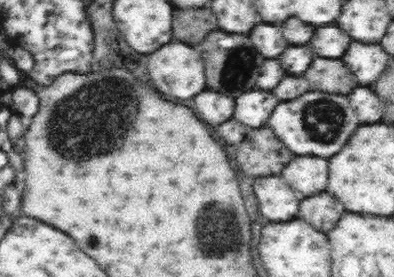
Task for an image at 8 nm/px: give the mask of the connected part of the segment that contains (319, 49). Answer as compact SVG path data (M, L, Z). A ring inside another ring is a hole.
M335 26L317 28L311 38L311 50L321 58L341 58L351 44L351 36Z

